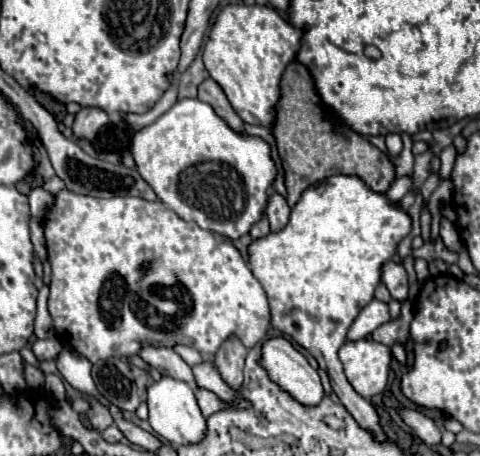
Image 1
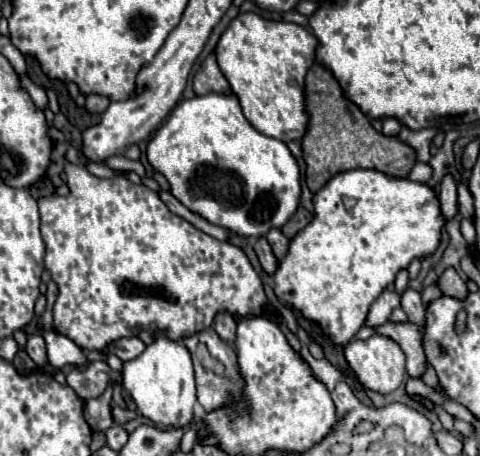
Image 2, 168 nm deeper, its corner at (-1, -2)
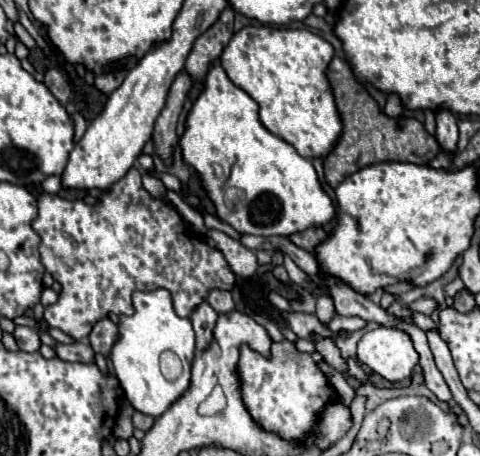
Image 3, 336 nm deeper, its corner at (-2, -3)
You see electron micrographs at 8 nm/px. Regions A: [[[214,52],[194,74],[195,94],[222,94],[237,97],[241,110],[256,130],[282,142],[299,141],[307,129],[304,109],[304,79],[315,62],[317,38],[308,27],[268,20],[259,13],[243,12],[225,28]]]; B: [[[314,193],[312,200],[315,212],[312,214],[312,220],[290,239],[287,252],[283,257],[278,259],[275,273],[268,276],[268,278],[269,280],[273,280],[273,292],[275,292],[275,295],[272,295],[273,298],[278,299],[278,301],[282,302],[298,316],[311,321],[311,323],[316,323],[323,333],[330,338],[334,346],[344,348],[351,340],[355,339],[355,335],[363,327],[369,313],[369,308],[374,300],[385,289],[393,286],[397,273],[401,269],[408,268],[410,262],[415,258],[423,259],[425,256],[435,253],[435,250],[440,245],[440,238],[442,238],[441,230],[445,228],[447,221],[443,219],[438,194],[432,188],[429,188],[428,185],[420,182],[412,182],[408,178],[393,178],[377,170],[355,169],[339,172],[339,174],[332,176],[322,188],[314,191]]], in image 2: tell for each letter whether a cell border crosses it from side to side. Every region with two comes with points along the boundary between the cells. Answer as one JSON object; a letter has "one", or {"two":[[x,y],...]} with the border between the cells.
{"A":{"two":[[213,52],[220,72],[229,84],[232,92]]},"B":"one"}

